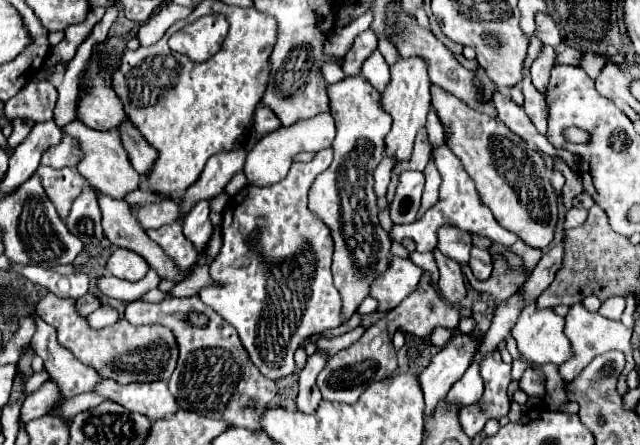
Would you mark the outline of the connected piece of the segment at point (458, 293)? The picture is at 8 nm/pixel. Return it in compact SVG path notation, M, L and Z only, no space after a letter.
M438 248L434 250L436 256L436 264L440 270L440 280L438 280L438 288L442 298L448 304L460 304L466 298L466 284L464 284L464 276L460 272L460 264L446 258Z

